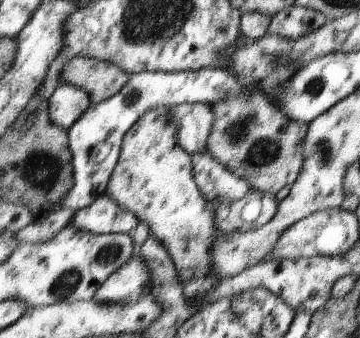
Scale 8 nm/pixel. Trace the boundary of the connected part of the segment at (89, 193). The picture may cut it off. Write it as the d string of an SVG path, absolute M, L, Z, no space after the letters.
M220 68L181 72L142 71L131 75L129 83L120 92L100 104L92 103L88 111L68 130L74 185L65 195L61 207L78 211L92 205L98 197L106 194L110 176L121 152L123 137L146 112L164 106L198 102L213 106L219 101L238 98L258 89L260 87L257 82L234 76Z

